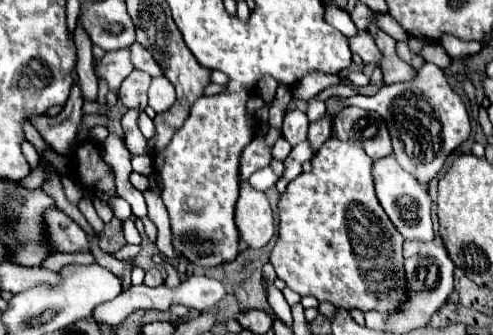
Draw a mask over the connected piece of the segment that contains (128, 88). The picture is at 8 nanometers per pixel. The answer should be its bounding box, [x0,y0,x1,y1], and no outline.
[118,71,150,111]

